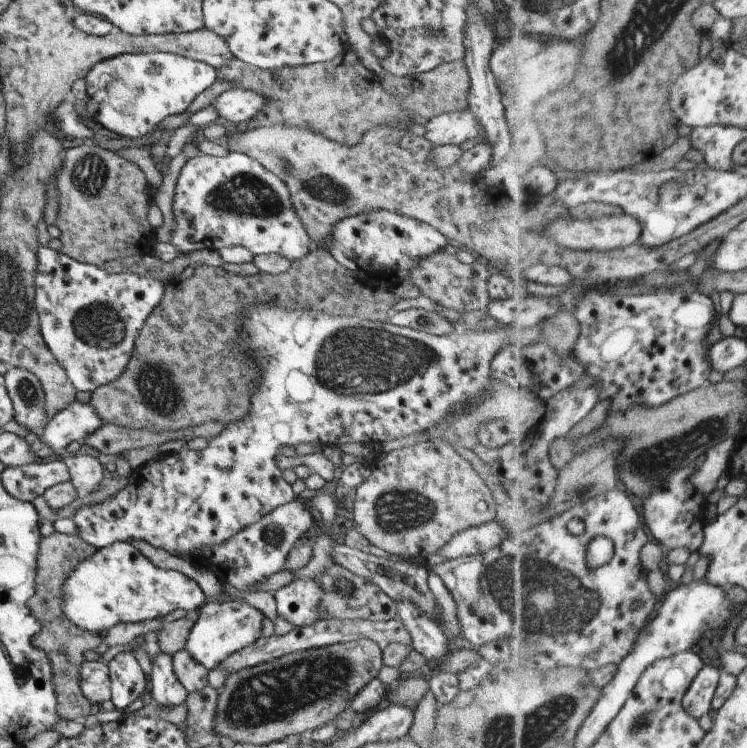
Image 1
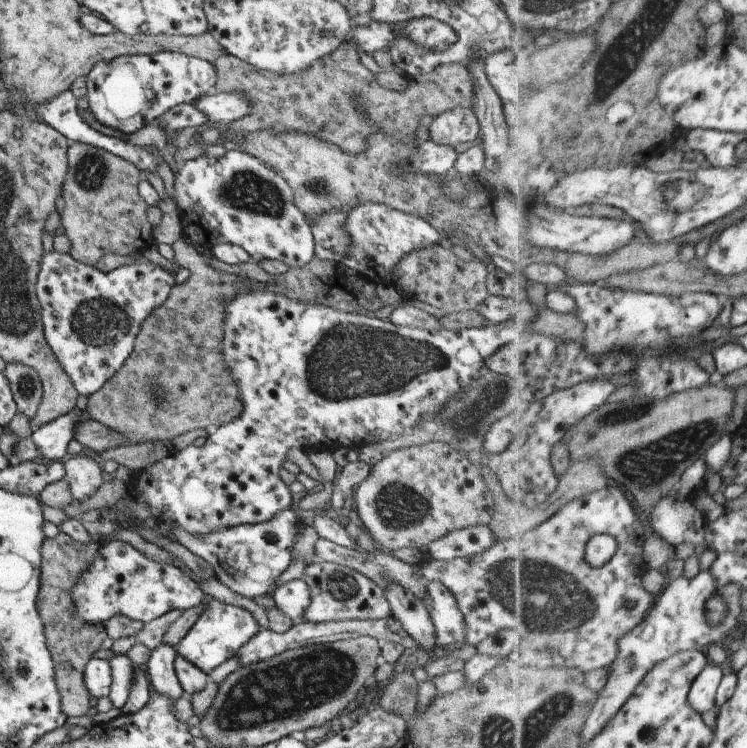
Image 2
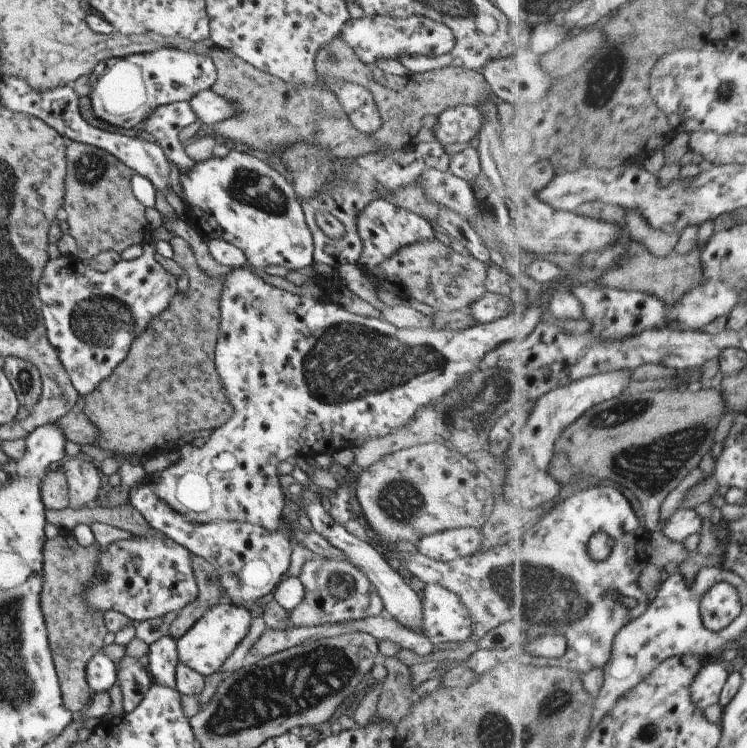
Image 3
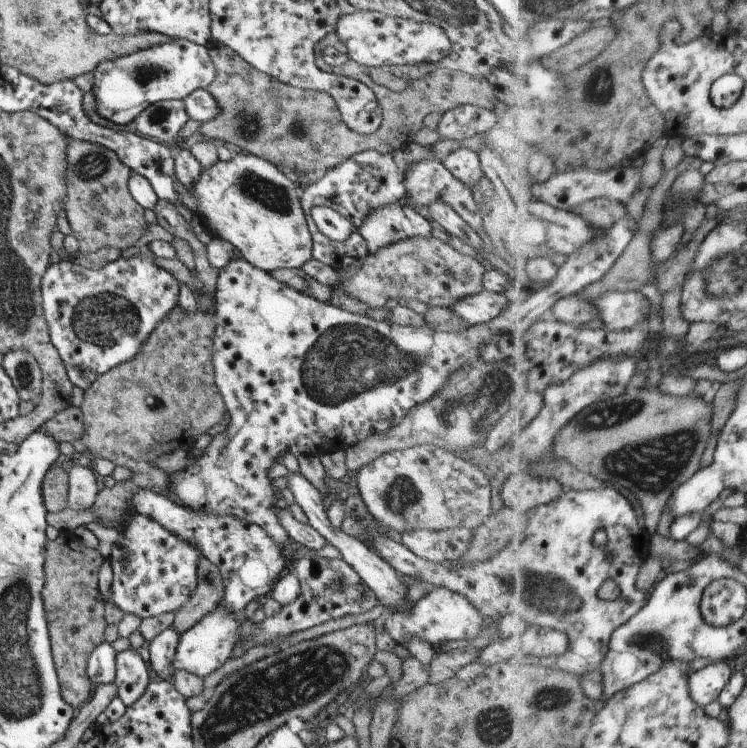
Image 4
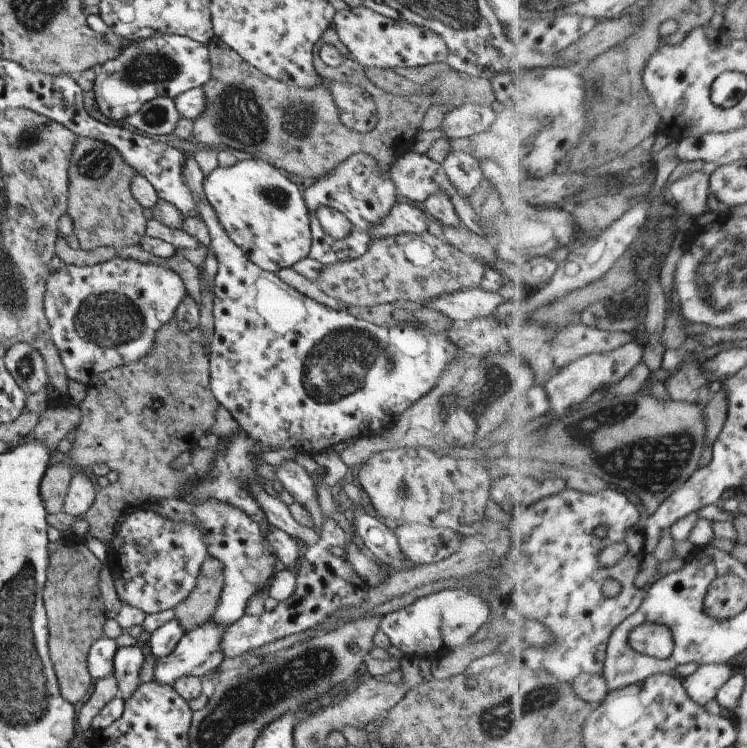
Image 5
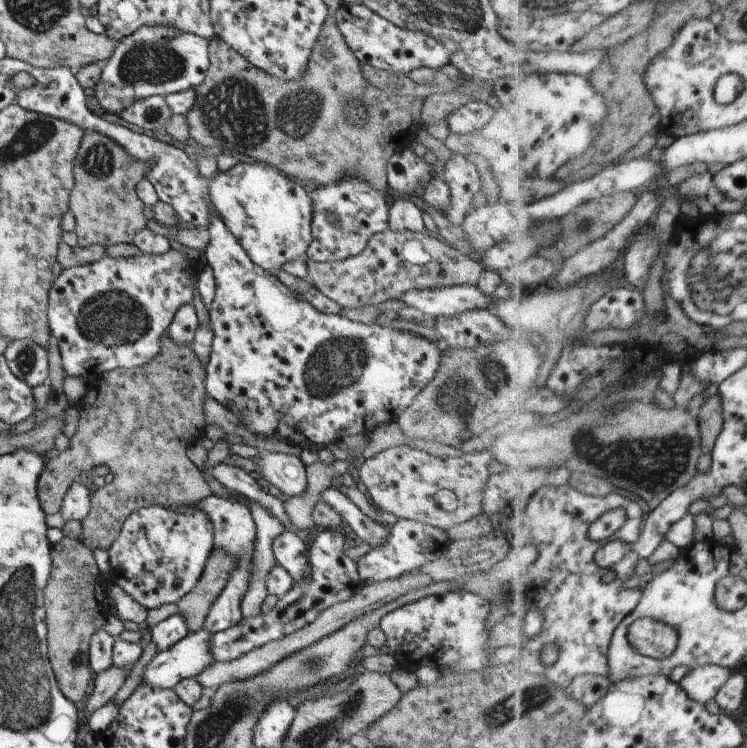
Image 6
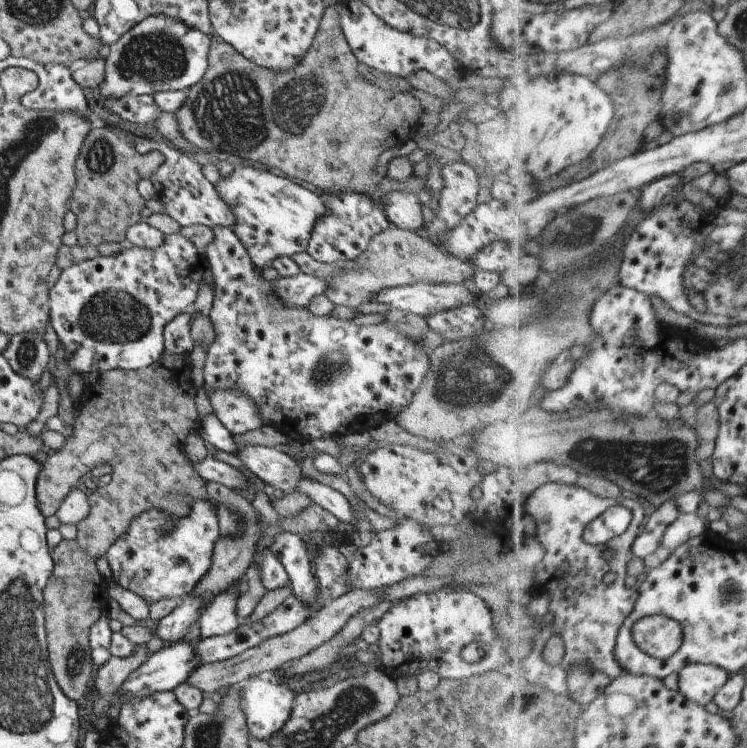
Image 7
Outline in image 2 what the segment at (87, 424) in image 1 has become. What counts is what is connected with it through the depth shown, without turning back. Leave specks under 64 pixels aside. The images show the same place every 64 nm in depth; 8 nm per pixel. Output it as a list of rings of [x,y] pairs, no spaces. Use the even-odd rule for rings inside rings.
[[[71,408],[67,414],[61,414],[55,420],[33,429],[30,439],[39,450],[43,462],[57,462],[66,453],[67,442],[73,438],[73,428],[85,418],[90,418],[86,408],[78,410]]]

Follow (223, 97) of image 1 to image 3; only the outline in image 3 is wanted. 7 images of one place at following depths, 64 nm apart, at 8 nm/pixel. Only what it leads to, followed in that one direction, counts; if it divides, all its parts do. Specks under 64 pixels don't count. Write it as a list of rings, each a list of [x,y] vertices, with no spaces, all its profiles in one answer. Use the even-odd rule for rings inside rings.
[[[210,89],[193,94],[193,98],[187,104],[189,104],[191,112],[195,114],[195,118],[206,125],[227,120],[237,112],[237,108],[235,108],[235,104],[231,104],[231,100],[217,96]]]

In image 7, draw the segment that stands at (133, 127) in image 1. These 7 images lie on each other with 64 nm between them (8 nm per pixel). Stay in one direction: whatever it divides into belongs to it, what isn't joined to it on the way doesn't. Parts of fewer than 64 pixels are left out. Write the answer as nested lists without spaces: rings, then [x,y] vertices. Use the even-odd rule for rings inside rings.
[[[159,14],[141,20],[108,46],[103,80],[98,86],[101,101],[109,96],[121,98],[127,93],[152,95],[155,92],[185,91],[197,84],[207,70],[209,46],[210,37],[175,18]]]

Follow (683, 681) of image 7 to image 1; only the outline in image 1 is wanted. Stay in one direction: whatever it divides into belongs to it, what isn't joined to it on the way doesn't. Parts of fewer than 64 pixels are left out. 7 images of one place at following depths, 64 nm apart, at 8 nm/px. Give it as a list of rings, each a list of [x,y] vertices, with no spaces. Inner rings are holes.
[[[708,662],[697,674],[696,680],[693,681],[684,698],[685,710],[688,710],[693,718],[714,714],[712,702],[719,688],[721,676],[721,668],[709,666]]]

